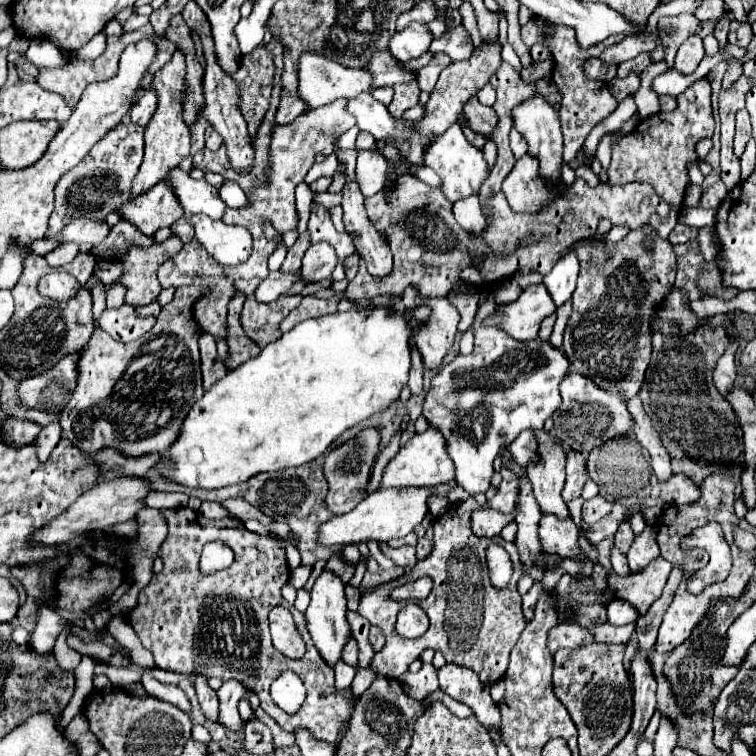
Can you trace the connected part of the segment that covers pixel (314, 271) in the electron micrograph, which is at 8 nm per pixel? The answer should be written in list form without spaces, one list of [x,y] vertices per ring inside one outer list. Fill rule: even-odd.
[[[318,242],[306,250],[306,254],[302,258],[300,276],[306,282],[324,280],[324,278],[332,276],[332,270],[336,264],[338,264],[338,258],[336,258],[334,248],[328,242]]]

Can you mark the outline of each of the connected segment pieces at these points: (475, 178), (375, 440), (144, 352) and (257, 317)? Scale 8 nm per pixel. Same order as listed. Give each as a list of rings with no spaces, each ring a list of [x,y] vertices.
[[[458,124],[450,126],[442,136],[436,138],[436,142],[426,150],[424,162],[442,178],[442,192],[446,194],[446,198],[450,198],[450,202],[476,194],[480,190],[482,182],[488,178],[488,166],[482,156],[482,150],[474,148],[466,140],[466,136],[462,134],[462,128]]]
[[[364,430],[354,440],[348,440],[342,446],[330,450],[328,456],[324,458],[324,478],[328,482],[326,506],[334,516],[342,516],[342,514],[354,510],[364,500],[372,464],[380,452],[380,440],[382,438],[380,438],[378,430]]]
[[[198,286],[178,288],[174,300],[162,308],[156,324],[150,332],[130,344],[116,342],[100,328],[94,330],[90,342],[82,348],[78,358],[78,382],[74,394],[66,408],[60,412],[62,438],[70,440],[82,450],[82,454],[96,454],[104,448],[114,448],[122,456],[138,458],[146,454],[164,454],[178,436],[178,430],[190,410],[190,406],[202,398],[202,374],[200,374],[200,354],[198,338],[202,334],[195,322],[193,304],[198,296],[208,292]]]
[[[248,296],[244,302],[244,310],[240,316],[242,328],[248,334],[248,338],[264,348],[268,342],[274,342],[282,336],[280,322],[290,314],[292,308],[300,304],[302,296],[280,296],[274,302],[260,304],[254,300],[254,296]]]

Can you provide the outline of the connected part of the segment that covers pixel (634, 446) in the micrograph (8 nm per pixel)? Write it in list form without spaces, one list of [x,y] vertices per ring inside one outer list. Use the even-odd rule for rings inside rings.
[[[624,434],[622,438],[612,438],[612,440],[604,442],[602,446],[594,448],[588,454],[586,468],[588,468],[588,476],[600,486],[600,496],[604,496],[608,502],[618,502],[618,504],[626,506],[626,510],[628,510],[626,522],[622,522],[622,526],[618,526],[616,536],[614,536],[616,546],[620,548],[622,554],[626,554],[634,542],[634,532],[628,524],[628,518],[634,516],[634,512],[638,512],[644,504],[662,504],[662,508],[666,508],[670,504],[692,504],[700,498],[700,488],[686,476],[672,476],[670,482],[666,482],[666,484],[658,482],[654,476],[654,470],[650,466],[650,454],[638,444],[634,434]]]

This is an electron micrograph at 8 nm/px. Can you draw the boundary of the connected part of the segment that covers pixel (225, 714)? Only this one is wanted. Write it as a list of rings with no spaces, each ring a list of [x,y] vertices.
[[[228,680],[222,684],[222,688],[216,694],[219,700],[218,720],[220,724],[234,732],[242,730],[244,722],[238,712],[238,702],[246,694],[246,688],[236,680]]]

